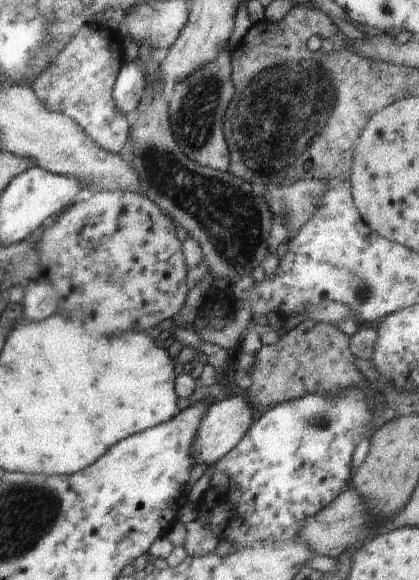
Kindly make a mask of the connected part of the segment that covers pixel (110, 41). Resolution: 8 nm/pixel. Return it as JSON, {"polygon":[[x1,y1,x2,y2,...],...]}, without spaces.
{"polygon":[[86,23,66,46,55,47,50,62,42,61,43,67,36,71,30,86,43,106,72,118,100,148,114,154,127,149,130,134,127,114,118,110,112,98,116,77,124,65,124,41,121,32,106,23]]}

